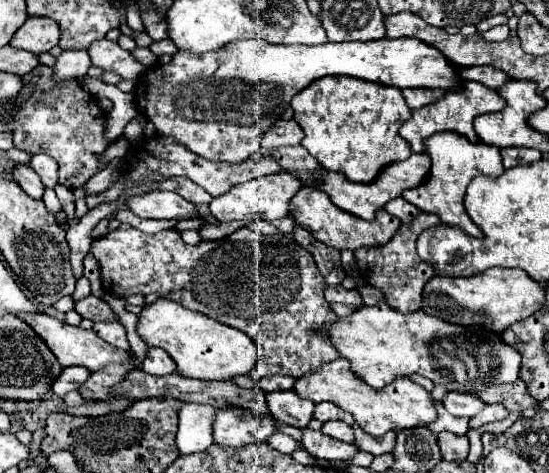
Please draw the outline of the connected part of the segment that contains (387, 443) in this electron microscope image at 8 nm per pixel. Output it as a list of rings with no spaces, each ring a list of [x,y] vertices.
[[[357,424],[353,426],[353,432],[355,432],[355,446],[373,454],[373,456],[381,456],[381,454],[393,454],[395,450],[395,440],[397,440],[397,434],[395,432],[387,432],[385,436],[369,436],[367,432],[363,432]]]

